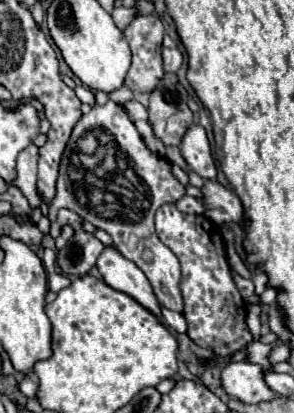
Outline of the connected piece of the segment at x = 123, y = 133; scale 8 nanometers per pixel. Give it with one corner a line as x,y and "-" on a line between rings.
108,101
106,105
94,105
90,113
82,115
74,125
66,151
62,155
56,197
50,205
50,221
54,221
58,209
70,209
98,229
104,229
120,255
130,259
148,277
162,307
182,311
180,297
180,261
168,249
152,229
154,213
164,203
176,203
186,195
186,189
172,175
170,161
154,155
128,113

